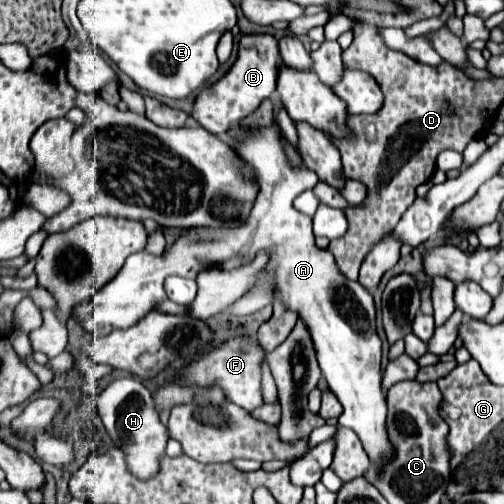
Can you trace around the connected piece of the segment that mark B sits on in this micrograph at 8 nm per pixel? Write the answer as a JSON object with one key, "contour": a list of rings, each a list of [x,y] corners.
{"contour":[[[245,35],[239,41],[239,57],[235,65],[223,79],[219,79],[215,85],[205,87],[201,91],[201,95],[195,101],[191,117],[215,135],[227,133],[231,127],[235,127],[241,119],[251,115],[265,99],[269,99],[275,93],[279,67],[281,67],[281,57],[279,57],[279,45],[275,37]]]}

